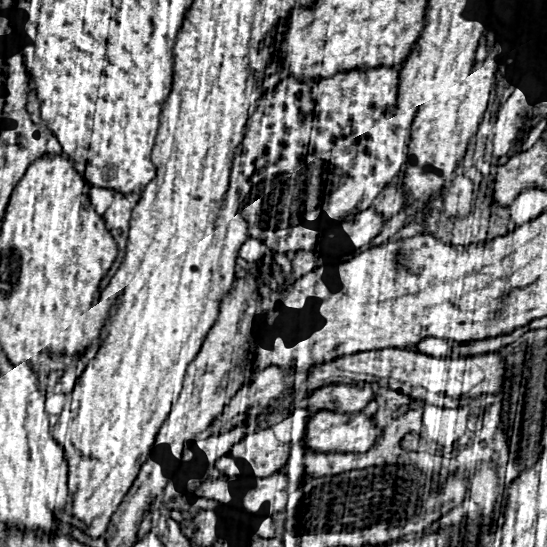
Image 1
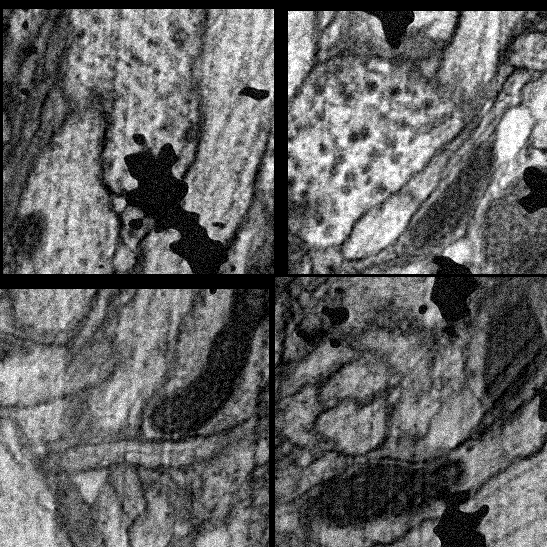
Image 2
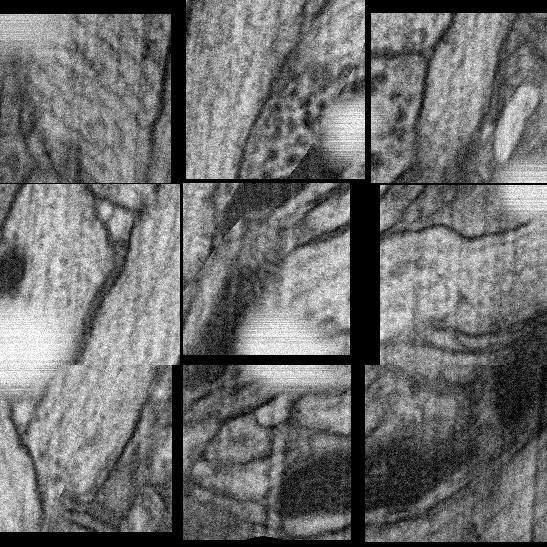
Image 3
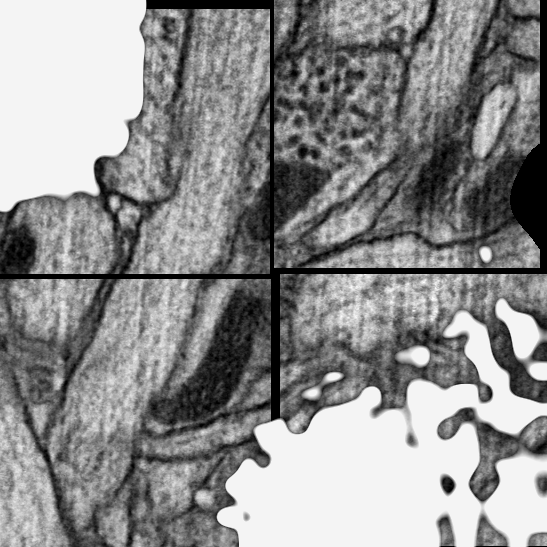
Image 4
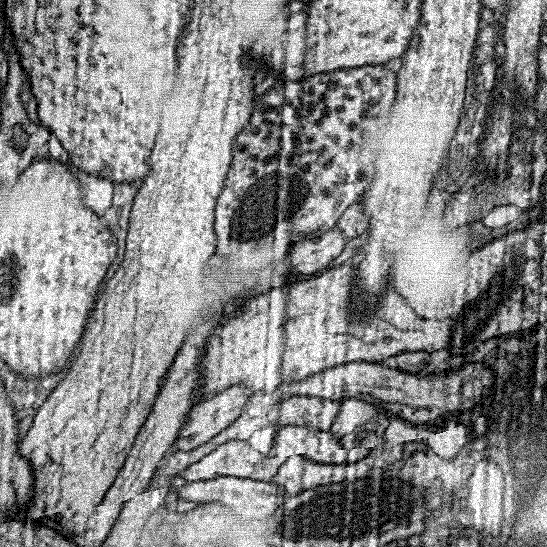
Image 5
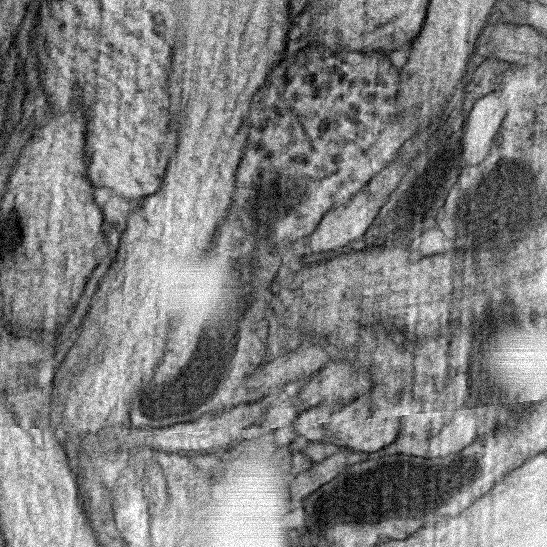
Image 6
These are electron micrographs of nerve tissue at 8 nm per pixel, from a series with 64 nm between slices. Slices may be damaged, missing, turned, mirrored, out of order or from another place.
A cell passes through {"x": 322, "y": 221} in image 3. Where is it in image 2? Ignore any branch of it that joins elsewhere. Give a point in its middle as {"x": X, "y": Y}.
{"x": 379, "y": 228}

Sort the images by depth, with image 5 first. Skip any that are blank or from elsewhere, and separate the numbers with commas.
5, 1, 3, 4, 6, 2

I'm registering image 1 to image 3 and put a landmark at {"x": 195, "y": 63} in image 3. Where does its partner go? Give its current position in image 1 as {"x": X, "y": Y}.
{"x": 188, "y": 59}

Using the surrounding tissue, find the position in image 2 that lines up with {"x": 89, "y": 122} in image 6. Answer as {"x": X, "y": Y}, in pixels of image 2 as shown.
{"x": 108, "y": 129}

